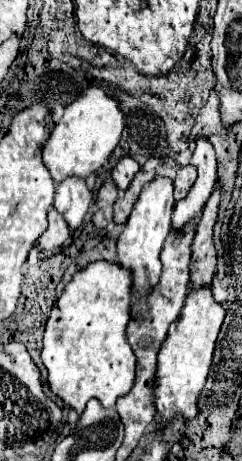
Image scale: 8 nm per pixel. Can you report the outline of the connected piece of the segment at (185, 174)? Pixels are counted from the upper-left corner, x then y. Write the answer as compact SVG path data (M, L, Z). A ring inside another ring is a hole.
M182 166L178 170L178 176L174 178L174 198L182 200L188 194L188 190L192 188L194 180L196 180L196 168L194 166Z

